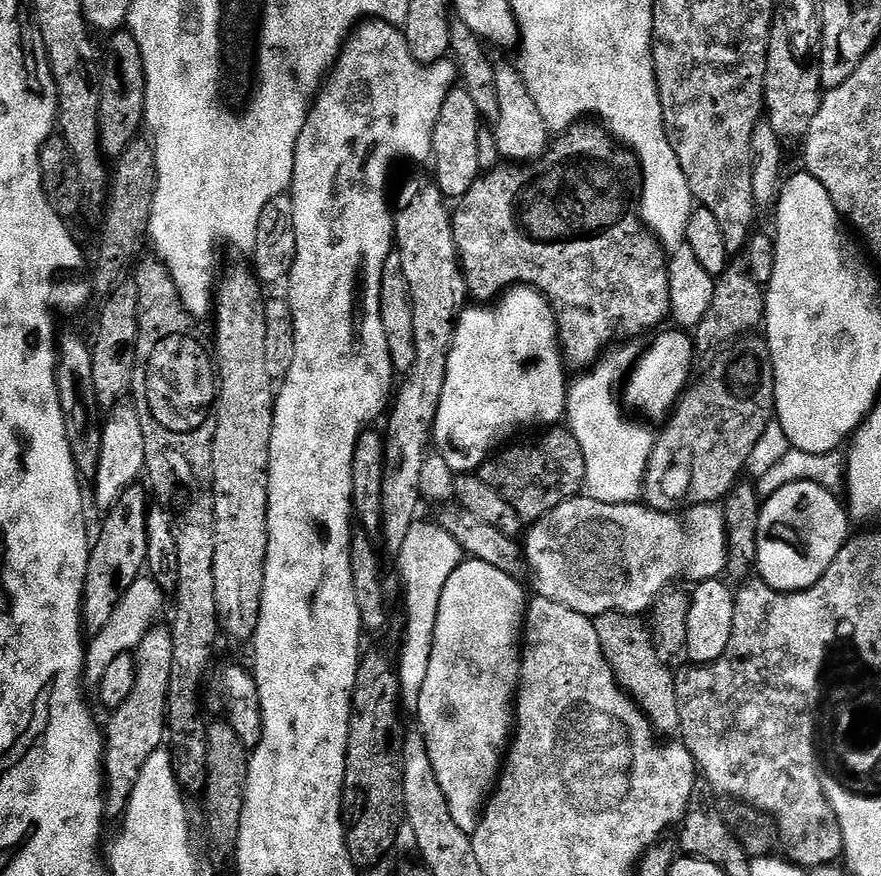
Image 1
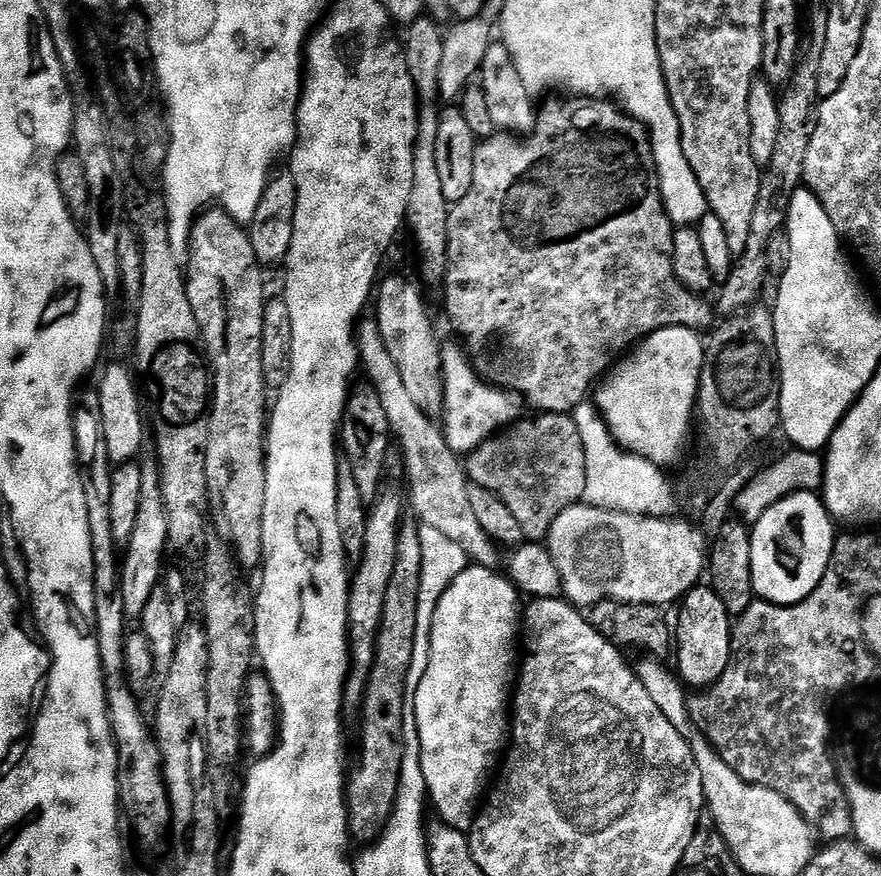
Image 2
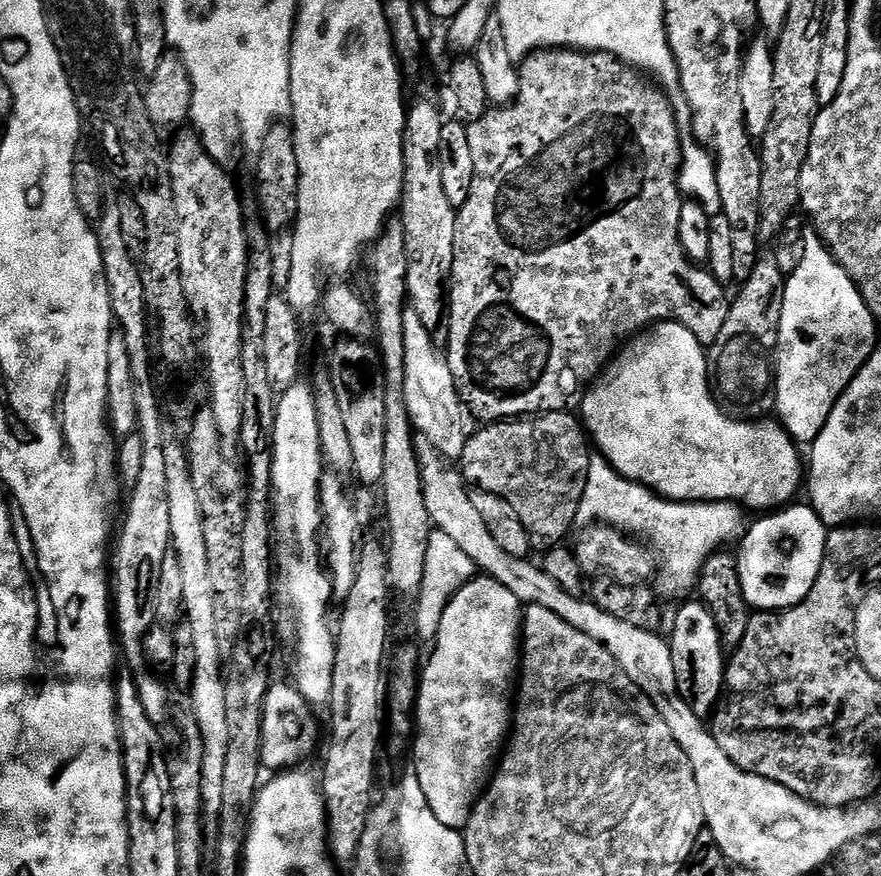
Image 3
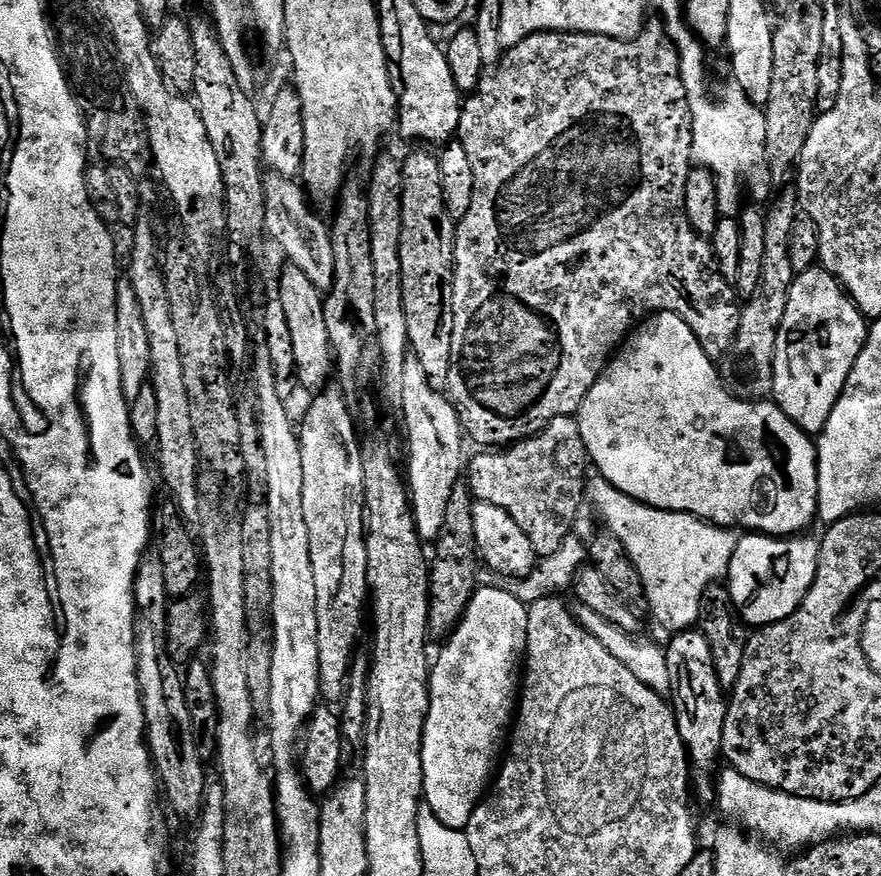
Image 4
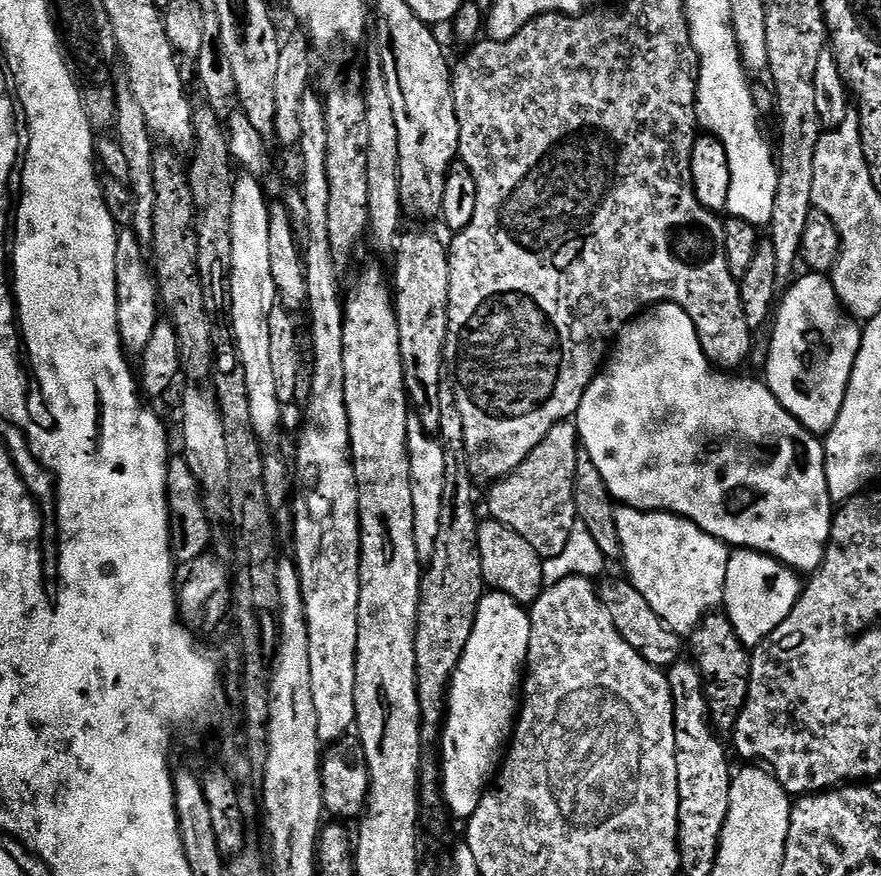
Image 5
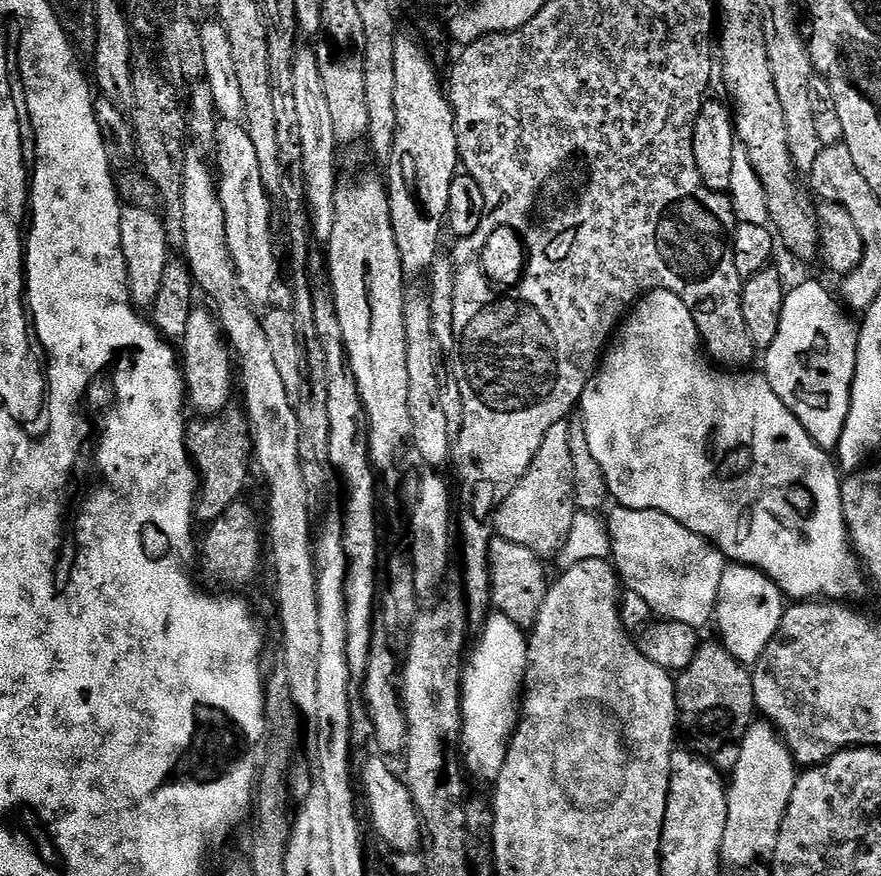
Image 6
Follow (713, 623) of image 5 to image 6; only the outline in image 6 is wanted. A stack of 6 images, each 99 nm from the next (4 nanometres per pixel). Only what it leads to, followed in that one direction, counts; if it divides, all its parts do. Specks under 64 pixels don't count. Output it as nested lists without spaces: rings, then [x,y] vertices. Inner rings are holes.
[[[723,642],[715,643],[701,643],[694,663],[675,677],[678,724],[683,735],[685,732],[689,742],[692,743],[689,744],[691,751],[702,757],[703,760],[709,760],[715,768],[731,770],[738,762],[738,754],[742,754],[742,742],[757,715],[756,699],[752,685],[752,672],[739,660],[736,660],[734,654],[728,652]]]

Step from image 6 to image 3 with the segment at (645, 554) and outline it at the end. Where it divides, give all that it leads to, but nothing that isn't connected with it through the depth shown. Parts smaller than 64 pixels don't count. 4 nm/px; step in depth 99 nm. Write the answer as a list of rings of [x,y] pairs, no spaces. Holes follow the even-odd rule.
[[[596,454],[590,462],[586,494],[582,494],[582,506],[576,518],[581,525],[619,528],[621,532],[646,542],[647,547],[658,557],[662,569],[658,576],[659,595],[667,598],[687,597],[687,592],[697,587],[704,563],[725,546],[739,545],[750,527],[747,515],[749,513],[741,505],[731,502],[666,500],[651,492],[644,484],[618,474],[603,456]]]

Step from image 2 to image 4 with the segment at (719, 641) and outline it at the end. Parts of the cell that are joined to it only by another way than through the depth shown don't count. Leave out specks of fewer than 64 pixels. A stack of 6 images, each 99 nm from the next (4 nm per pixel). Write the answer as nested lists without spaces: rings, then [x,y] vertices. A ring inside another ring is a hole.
[[[698,630],[678,632],[671,639],[664,648],[666,666],[670,666],[670,703],[676,713],[678,734],[688,752],[690,768],[694,773],[695,795],[711,801],[714,796],[714,776],[711,772],[717,771],[716,763],[721,763],[724,750],[724,727],[728,713],[726,692],[721,688],[714,670],[710,642],[706,642],[702,633]]]

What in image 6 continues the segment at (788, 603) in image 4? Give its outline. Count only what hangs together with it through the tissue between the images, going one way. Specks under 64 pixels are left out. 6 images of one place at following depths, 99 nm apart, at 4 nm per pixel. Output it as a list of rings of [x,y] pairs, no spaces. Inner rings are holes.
[[[733,563],[725,567],[722,586],[714,617],[715,627],[720,627],[719,639],[730,654],[745,666],[755,665],[766,646],[774,638],[786,611],[786,597],[769,576],[745,564]]]

